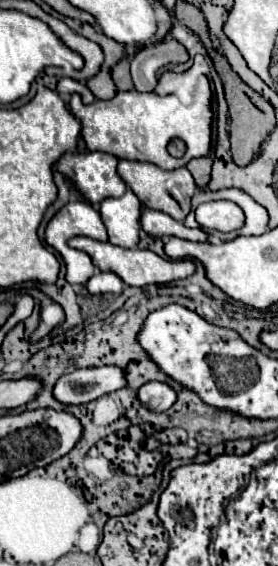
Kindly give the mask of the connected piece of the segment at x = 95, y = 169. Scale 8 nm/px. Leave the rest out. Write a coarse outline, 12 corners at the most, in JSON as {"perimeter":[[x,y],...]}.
{"perimeter":[[65,154],[57,170],[91,202],[125,194],[117,158]]}

